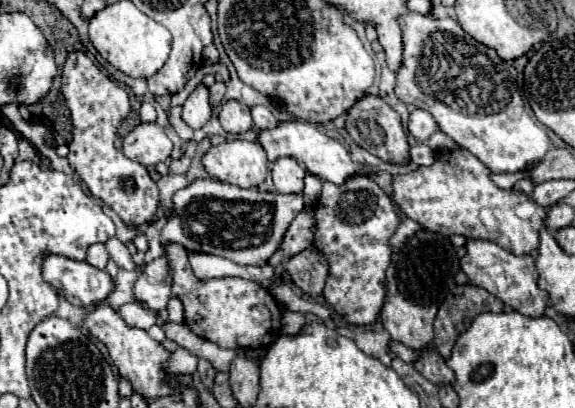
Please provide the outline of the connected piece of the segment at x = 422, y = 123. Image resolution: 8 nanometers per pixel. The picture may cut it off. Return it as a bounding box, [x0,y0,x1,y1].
[408,108,438,142]

